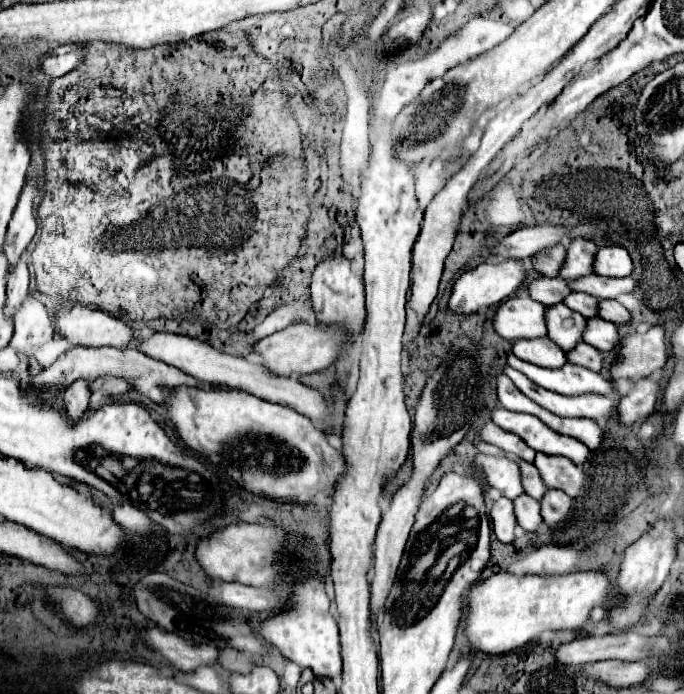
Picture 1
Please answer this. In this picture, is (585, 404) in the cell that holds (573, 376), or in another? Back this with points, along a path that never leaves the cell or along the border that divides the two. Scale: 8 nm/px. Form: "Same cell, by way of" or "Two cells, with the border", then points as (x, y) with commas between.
Two cells, with the border (507, 364), (526, 375), (537, 386), (560, 395), (580, 396), (596, 394), (614, 397)

